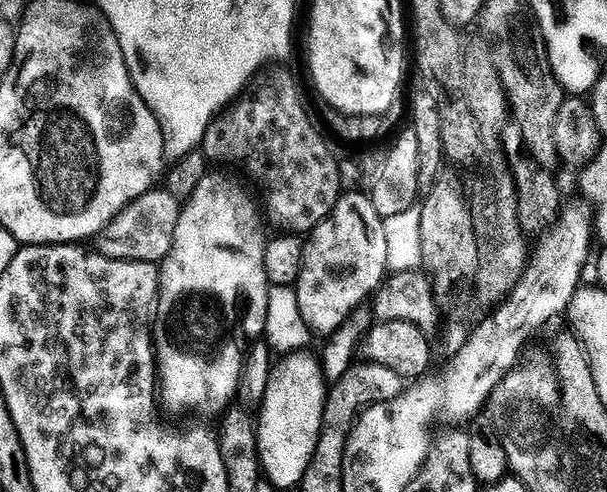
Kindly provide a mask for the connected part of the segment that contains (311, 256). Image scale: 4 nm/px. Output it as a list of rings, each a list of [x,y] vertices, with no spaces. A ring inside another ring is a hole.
[[[343,192],[330,215],[314,228],[305,242],[296,294],[300,315],[315,334],[335,333],[354,308],[378,292],[384,280],[383,240],[379,230],[366,222],[366,217],[374,217],[369,196],[365,192]]]

